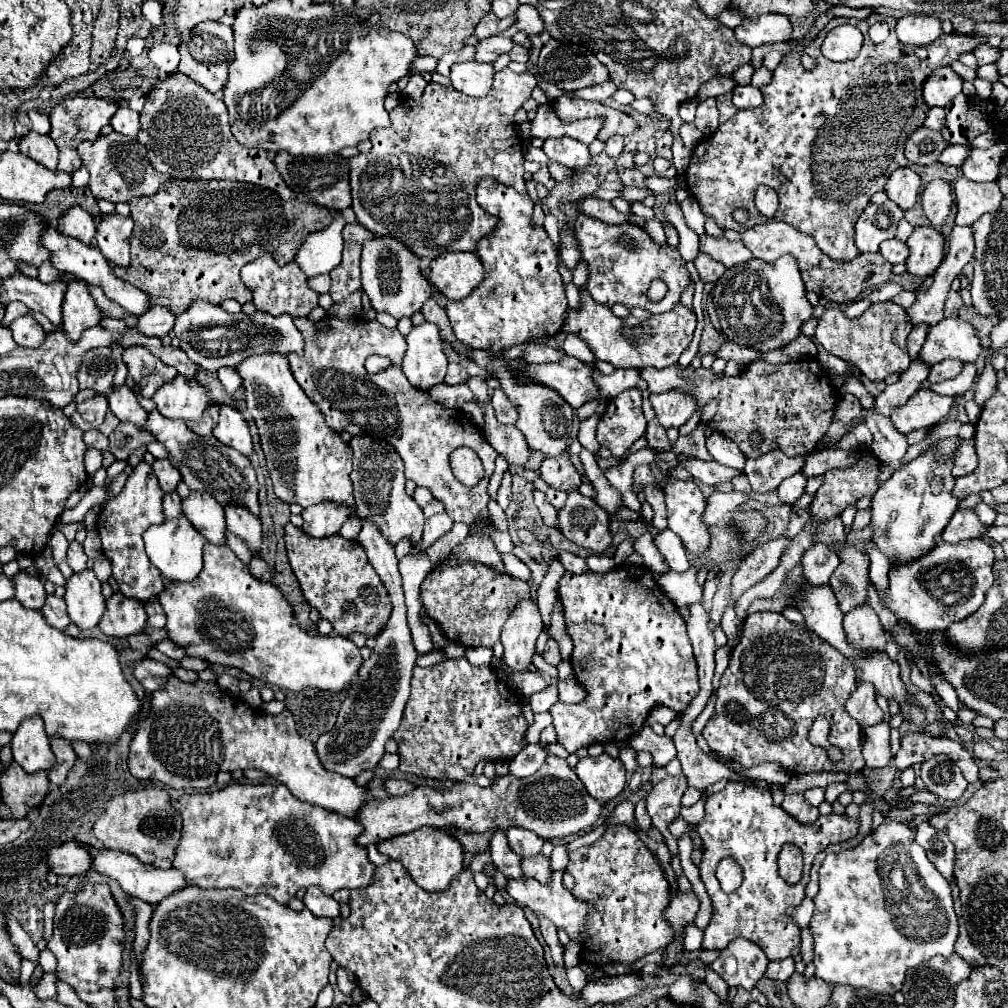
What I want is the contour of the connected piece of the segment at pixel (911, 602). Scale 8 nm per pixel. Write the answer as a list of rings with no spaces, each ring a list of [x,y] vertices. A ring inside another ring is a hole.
[[[982,537],[962,543],[942,541],[922,559],[914,559],[914,563],[894,563],[888,571],[888,589],[880,599],[898,619],[920,631],[946,631],[950,623],[966,619],[984,603],[986,591],[994,581],[992,563],[992,545]]]

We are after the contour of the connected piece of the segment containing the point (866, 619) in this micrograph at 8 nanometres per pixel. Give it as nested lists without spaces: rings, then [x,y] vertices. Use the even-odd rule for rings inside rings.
[[[856,607],[844,617],[846,637],[854,647],[862,647],[862,651],[884,651],[886,647],[886,631],[878,621],[878,615],[872,607]]]

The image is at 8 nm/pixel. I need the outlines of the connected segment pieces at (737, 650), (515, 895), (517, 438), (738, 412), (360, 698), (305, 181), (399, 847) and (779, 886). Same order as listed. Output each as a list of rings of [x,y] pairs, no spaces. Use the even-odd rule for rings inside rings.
[[[754,613],[744,619],[742,639],[730,653],[730,665],[720,677],[718,701],[712,719],[706,723],[702,735],[708,741],[710,749],[738,761],[742,767],[752,767],[764,761],[780,763],[790,773],[812,773],[812,771],[862,771],[862,729],[846,713],[844,703],[848,695],[856,689],[856,671],[850,659],[840,651],[834,651],[826,641],[814,637],[810,631],[800,625],[790,623],[780,613]],[[818,715],[824,715],[830,721],[830,745],[842,751],[840,761],[830,761],[826,749],[814,747],[808,741],[808,729]]]
[[[566,870],[554,871],[554,875],[550,877],[550,883],[546,883],[546,885],[542,885],[542,883],[530,879],[530,877],[508,879],[508,883],[506,883],[506,893],[510,895],[510,899],[512,899],[516,905],[520,905],[520,907],[530,907],[534,913],[546,915],[558,929],[564,929],[564,931],[570,935],[570,939],[574,939],[574,941],[580,943],[582,937],[584,937],[584,931],[586,931],[586,927],[588,927],[588,925],[586,925],[588,905],[582,903],[582,901],[578,901],[578,899],[574,899],[574,895],[564,889],[564,885],[562,885],[562,875],[564,875],[565,872]]]
[[[490,401],[485,405],[484,411],[484,435],[486,435],[486,441],[500,455],[506,457],[508,465],[524,465],[532,455],[526,441],[524,441],[524,435],[516,429],[516,425],[498,423]]]
[[[754,361],[744,367],[744,371],[738,377],[728,377],[724,373],[714,373],[712,369],[692,369],[692,367],[666,367],[666,369],[654,369],[654,367],[642,367],[640,377],[646,379],[650,393],[666,393],[672,389],[688,389],[698,399],[698,409],[702,409],[710,399],[718,399],[718,413],[710,421],[710,429],[720,431],[728,439],[732,439],[740,451],[746,457],[760,457],[772,449],[780,449],[788,457],[796,457],[800,453],[806,453],[812,449],[812,443],[816,443],[830,427],[834,417],[834,407],[838,395],[834,395],[834,387],[828,379],[828,373],[816,363],[816,361],[794,361],[786,365],[770,365],[764,361]],[[760,431],[762,433],[762,445],[754,447],[750,443],[750,433]]]
[[[360,519],[360,521],[362,521],[362,529],[360,529],[358,543],[366,549],[368,561],[374,563],[372,567],[378,571],[382,583],[388,589],[388,595],[390,595],[390,601],[392,601],[392,615],[390,615],[388,625],[376,635],[376,645],[372,649],[372,655],[370,655],[368,661],[362,663],[362,671],[358,671],[358,679],[354,679],[354,683],[350,687],[350,693],[348,693],[348,697],[342,703],[342,709],[340,709],[336,725],[332,727],[332,731],[328,731],[326,735],[322,735],[316,741],[316,753],[318,753],[320,761],[322,761],[322,765],[328,771],[340,773],[344,777],[356,777],[362,771],[376,771],[380,759],[384,757],[384,743],[394,735],[394,731],[400,725],[400,719],[402,719],[402,713],[404,713],[404,705],[406,705],[408,695],[410,695],[412,667],[416,665],[416,657],[418,657],[418,653],[416,653],[416,649],[412,645],[412,635],[410,635],[408,623],[406,623],[406,605],[404,605],[402,579],[400,579],[400,573],[398,573],[398,559],[394,555],[394,545],[390,545],[388,539],[384,539],[382,531],[378,531],[378,527],[374,527],[374,523],[364,523],[364,519]]]
[[[280,151],[274,157],[274,165],[286,185],[298,195],[302,201],[312,201],[322,207],[330,207],[342,211],[350,207],[350,167],[348,161],[340,155],[324,155],[324,157],[294,157],[288,151]]]
[[[420,827],[418,831],[398,835],[394,839],[386,839],[378,843],[378,851],[388,855],[390,859],[402,861],[402,865],[410,871],[412,879],[426,891],[446,889],[450,881],[464,869],[460,841],[454,835],[450,835],[448,831],[434,831],[434,827]]]
[[[730,781],[726,789],[708,797],[704,807],[704,819],[696,825],[696,833],[702,841],[702,863],[700,879],[712,899],[714,911],[708,927],[704,929],[702,949],[722,951],[734,937],[744,937],[754,941],[770,961],[786,959],[800,945],[800,927],[786,913],[788,907],[798,907],[806,897],[804,889],[810,881],[810,867],[814,857],[832,843],[842,843],[856,837],[860,821],[852,821],[846,815],[820,815],[816,823],[804,825],[788,815],[782,807],[774,805],[768,789],[734,783]],[[784,843],[794,843],[804,855],[804,875],[796,885],[788,885],[778,875],[778,853]],[[724,857],[734,857],[744,869],[744,881],[734,893],[724,893],[716,879],[716,865]]]

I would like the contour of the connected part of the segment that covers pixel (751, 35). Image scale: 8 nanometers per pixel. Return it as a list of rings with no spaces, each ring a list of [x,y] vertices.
[[[758,15],[758,19],[744,19],[734,35],[748,47],[758,47],[774,41],[790,41],[792,25],[786,15]]]

